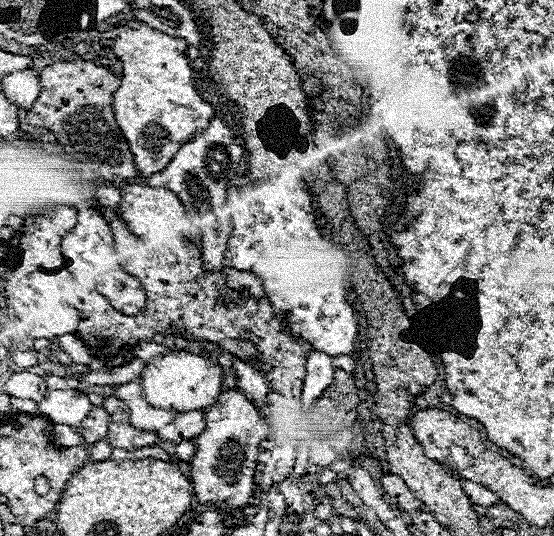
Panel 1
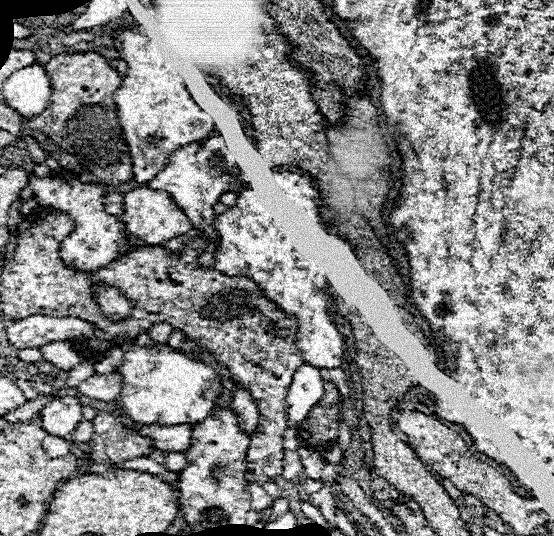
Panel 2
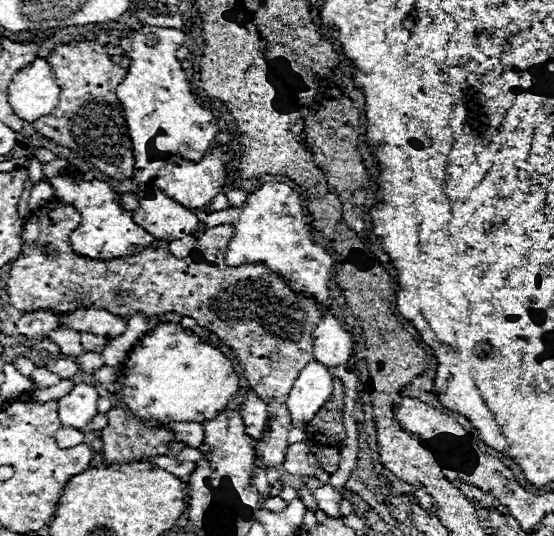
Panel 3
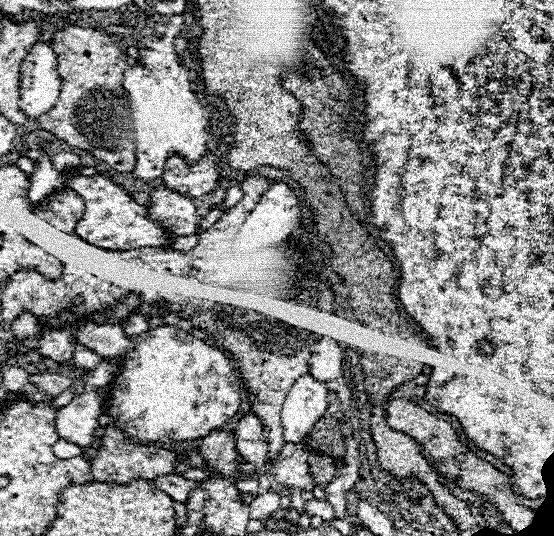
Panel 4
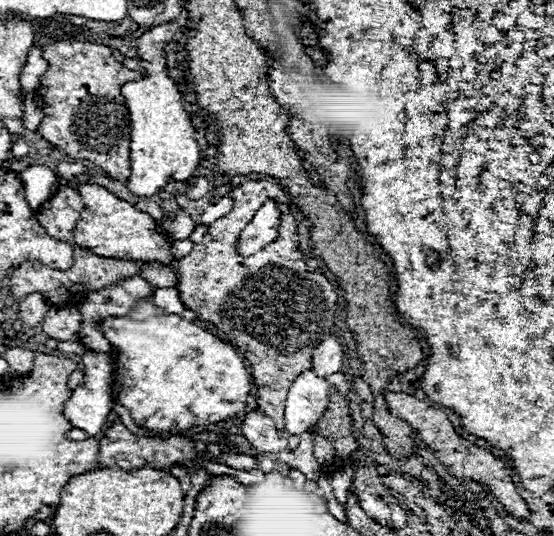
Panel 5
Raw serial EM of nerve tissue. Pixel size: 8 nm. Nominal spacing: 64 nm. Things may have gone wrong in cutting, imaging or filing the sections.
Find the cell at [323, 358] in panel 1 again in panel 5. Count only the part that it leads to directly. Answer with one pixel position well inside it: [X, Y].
[307, 402]

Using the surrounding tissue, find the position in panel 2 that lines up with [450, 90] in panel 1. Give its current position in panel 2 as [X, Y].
[466, 76]

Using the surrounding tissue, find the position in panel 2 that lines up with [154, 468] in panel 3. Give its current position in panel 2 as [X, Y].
[144, 476]

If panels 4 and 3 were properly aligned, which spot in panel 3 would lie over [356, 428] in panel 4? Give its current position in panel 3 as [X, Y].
[359, 421]

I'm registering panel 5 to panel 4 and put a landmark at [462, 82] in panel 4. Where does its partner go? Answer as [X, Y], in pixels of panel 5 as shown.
[456, 97]

